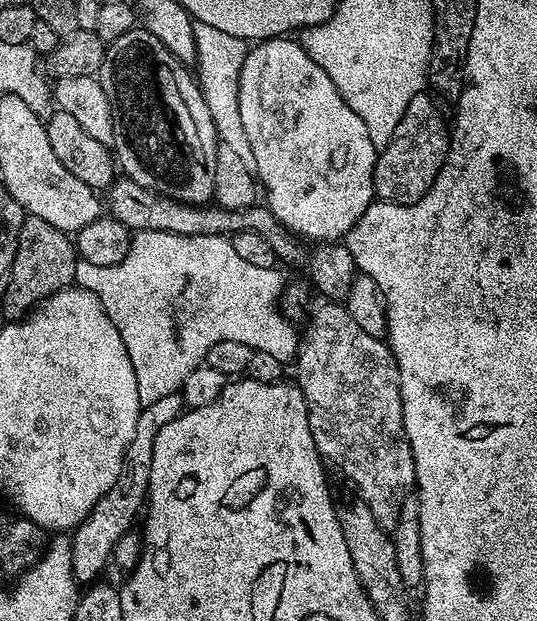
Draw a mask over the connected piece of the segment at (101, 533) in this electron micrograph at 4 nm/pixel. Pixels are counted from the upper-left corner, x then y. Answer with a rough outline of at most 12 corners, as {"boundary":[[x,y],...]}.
{"boundary":[[181,393],[143,405],[122,474],[73,531],[72,572],[90,584],[135,529],[164,424]]}

